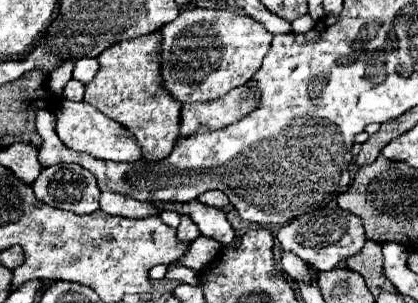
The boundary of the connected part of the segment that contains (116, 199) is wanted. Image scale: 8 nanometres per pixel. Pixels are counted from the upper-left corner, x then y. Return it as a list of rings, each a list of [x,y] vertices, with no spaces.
[[[102,192],[100,210],[108,212],[108,214],[120,214],[126,218],[134,218],[134,220],[158,214],[156,206],[150,202],[138,202],[134,198],[126,198],[120,194],[106,194],[106,192]]]

